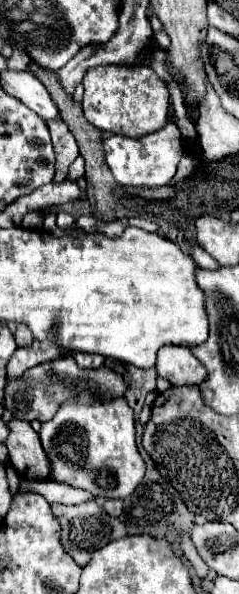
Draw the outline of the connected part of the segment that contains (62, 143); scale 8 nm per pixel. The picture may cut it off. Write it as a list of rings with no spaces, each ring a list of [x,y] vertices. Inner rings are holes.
[[[57,119],[53,123],[47,123],[47,127],[51,131],[51,141],[53,141],[55,157],[57,157],[53,183],[61,183],[67,177],[69,165],[79,157],[79,147],[77,147],[75,137],[71,135],[71,131],[67,129],[67,125],[61,119]]]

